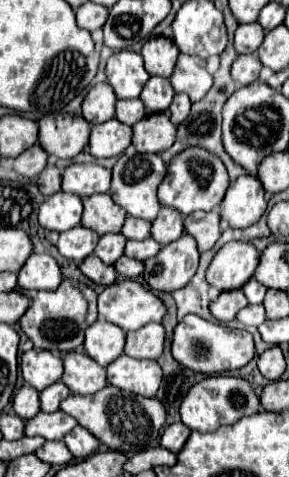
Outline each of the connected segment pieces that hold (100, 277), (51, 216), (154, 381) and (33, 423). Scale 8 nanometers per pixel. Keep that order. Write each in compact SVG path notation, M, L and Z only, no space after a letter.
M88 255L82 263L80 263L80 271L82 275L86 275L90 281L94 281L96 285L112 285L116 281L116 271L112 265L102 263L96 255Z
M64 191L46 197L38 211L40 227L58 233L80 225L80 217L82 217L82 199L76 197L74 193Z
M120 355L112 361L106 367L106 373L110 385L144 397L154 397L162 381L162 369L156 361L132 359L128 355Z
M56 411L56 413L38 413L34 419L26 421L26 429L24 433L28 437L40 435L44 439L62 439L68 431L72 431L76 427L76 419L66 415L64 411Z

